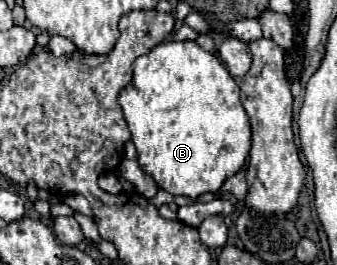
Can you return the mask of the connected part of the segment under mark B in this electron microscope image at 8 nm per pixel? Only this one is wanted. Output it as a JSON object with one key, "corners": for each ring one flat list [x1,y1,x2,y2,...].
{"corners":[[165,41,165,43,159,43,153,51,149,51,147,55,141,55,135,59,133,63,133,81,119,93,119,105,123,107,123,115,125,115,125,121,129,125,129,131,131,131,131,141,137,149,137,163,139,167,149,173,155,183,169,191,171,195,183,195,183,197,191,197,191,199,197,199,201,193,217,193,219,187,225,183,225,179,233,177,245,163,247,155,249,155,249,149,251,149,251,123,249,123,249,117,241,105,241,99,239,99,239,87,235,83,235,77,221,65,221,61,203,51,195,41]]}

